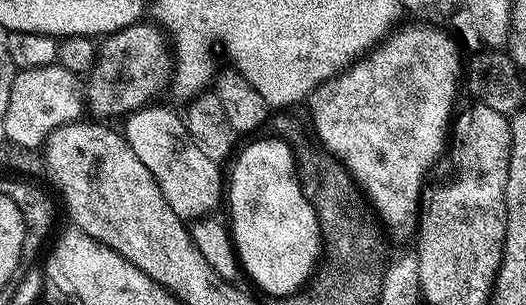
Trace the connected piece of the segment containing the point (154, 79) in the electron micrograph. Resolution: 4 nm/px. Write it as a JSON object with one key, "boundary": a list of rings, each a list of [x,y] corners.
{"boundary":[[[137,22],[126,26],[122,30],[111,33],[99,41],[98,51],[96,53],[96,62],[92,67],[92,71],[86,76],[86,108],[89,113],[93,112],[93,117],[96,118],[108,118],[104,116],[117,116],[117,118],[123,118],[128,115],[129,112],[136,112],[138,109],[145,107],[160,91],[163,90],[174,76],[174,52],[170,47],[169,37],[166,35],[165,29],[161,27],[159,23],[151,22],[152,24],[144,24],[145,22]]]}

